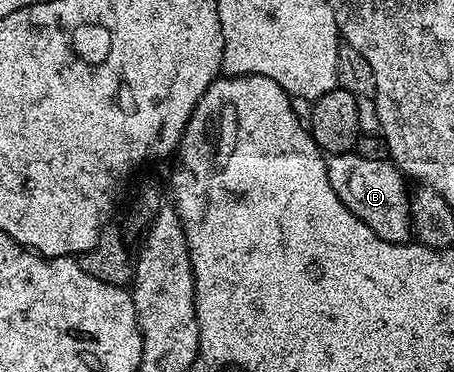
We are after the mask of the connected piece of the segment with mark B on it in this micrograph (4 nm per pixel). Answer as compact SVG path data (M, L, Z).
M350 153L332 156L328 160L328 165L331 189L335 189L339 201L343 201L343 205L347 205L347 209L351 209L351 213L355 213L355 217L359 217L359 221L363 221L363 225L367 225L376 235L383 237L383 241L388 243L410 242L411 236L414 234L413 218L409 212L411 191L410 188L405 188L406 176L402 175L392 162L367 161L367 157Z

